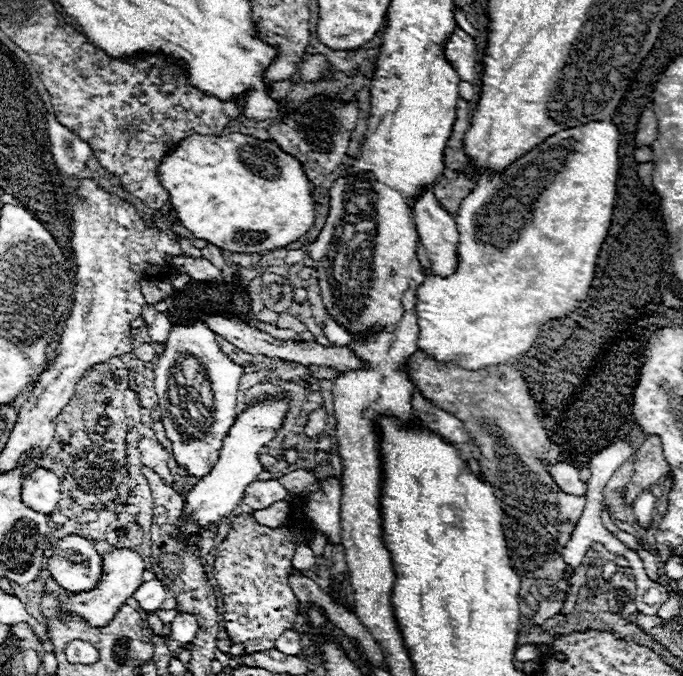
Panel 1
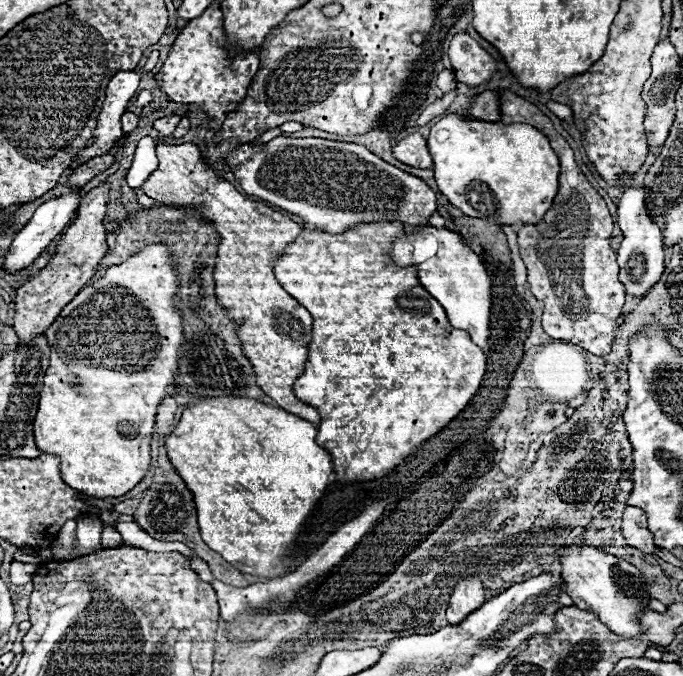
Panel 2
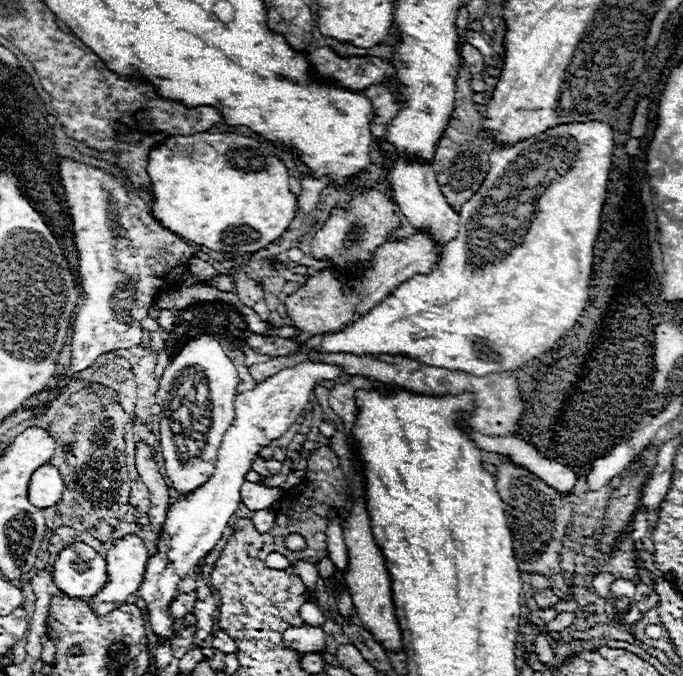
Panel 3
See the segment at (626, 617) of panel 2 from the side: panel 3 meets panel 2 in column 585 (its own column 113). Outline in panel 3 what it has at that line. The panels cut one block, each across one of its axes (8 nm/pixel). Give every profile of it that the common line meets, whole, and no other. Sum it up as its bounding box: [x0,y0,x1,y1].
[88,534,148,616]

